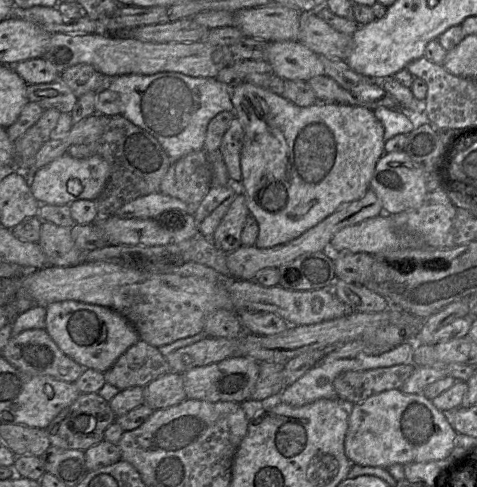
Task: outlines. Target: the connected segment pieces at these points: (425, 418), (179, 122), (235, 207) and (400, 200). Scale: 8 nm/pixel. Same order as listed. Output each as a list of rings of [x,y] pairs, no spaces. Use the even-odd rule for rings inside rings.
[[[393,389],[349,408],[344,451],[354,464],[387,469],[393,464],[444,460],[455,446],[456,435],[449,414],[437,409],[422,393],[407,394]]]
[[[159,72],[151,75],[124,74],[115,76],[113,78],[107,78],[106,86],[119,94],[121,99],[121,115],[154,136],[169,156],[172,163],[176,162],[191,152],[203,150],[207,126],[211,119],[220,112],[234,111],[233,103],[231,100],[231,89],[216,78],[191,77],[179,72]]]
[[[239,192],[215,230],[213,244],[227,254],[242,246],[241,233],[249,214],[245,195]]]
[[[404,150],[384,153],[376,164],[370,181],[370,189],[376,193],[381,201],[384,213],[397,214],[417,208],[423,203],[428,193],[426,188],[427,175]]]

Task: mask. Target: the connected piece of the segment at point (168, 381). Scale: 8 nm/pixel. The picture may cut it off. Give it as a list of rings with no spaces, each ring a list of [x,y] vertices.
[[[168,372],[144,387],[143,404],[153,410],[168,408],[187,399],[183,375]]]

